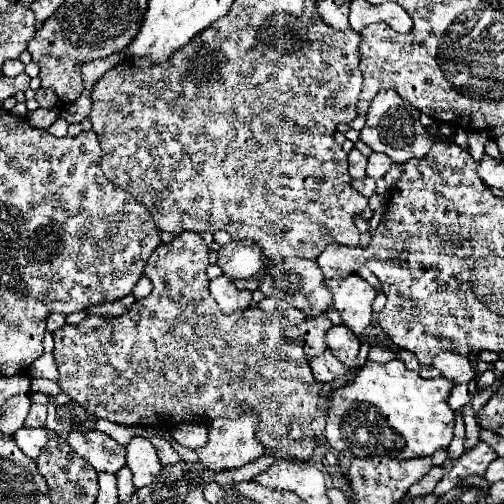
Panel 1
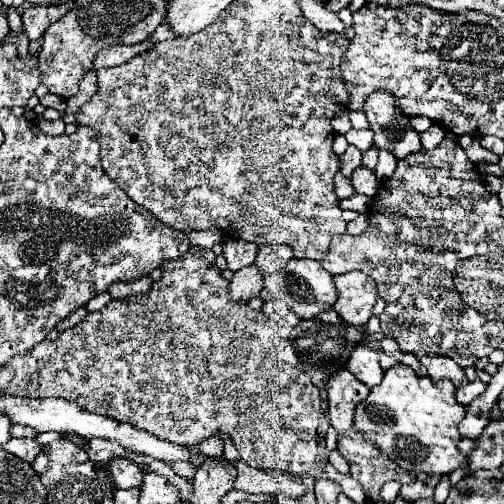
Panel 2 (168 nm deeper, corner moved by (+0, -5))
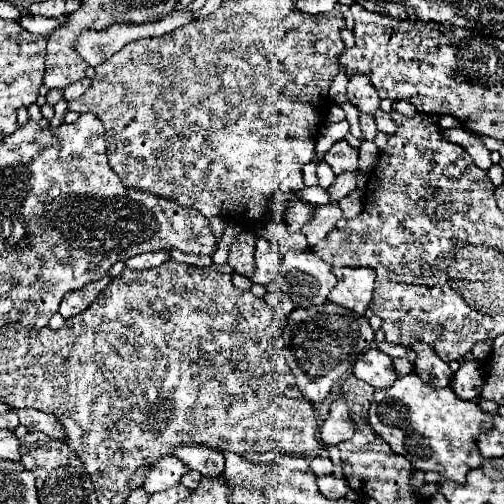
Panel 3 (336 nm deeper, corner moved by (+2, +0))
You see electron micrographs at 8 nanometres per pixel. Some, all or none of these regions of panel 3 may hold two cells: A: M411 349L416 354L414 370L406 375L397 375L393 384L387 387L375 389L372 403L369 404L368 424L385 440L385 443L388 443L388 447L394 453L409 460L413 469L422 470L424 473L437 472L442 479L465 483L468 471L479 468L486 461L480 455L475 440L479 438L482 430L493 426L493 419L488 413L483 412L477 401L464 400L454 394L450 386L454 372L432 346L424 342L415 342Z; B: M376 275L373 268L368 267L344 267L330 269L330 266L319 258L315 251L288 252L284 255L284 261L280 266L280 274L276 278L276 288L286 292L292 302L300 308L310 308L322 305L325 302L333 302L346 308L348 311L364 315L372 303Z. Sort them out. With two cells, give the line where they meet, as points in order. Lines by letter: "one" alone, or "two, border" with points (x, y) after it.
A: two, border (414, 370), (424, 382), (436, 386), (449, 385)
B: two, border (333, 269), (332, 272), (336, 281), (329, 291), (328, 300)

